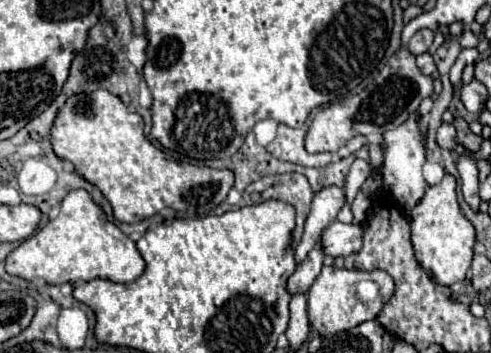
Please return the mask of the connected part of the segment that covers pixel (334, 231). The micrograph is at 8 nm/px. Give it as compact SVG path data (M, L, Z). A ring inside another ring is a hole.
M334 221L322 231L320 239L326 255L352 255L358 253L358 249L362 249L362 225L346 225Z

